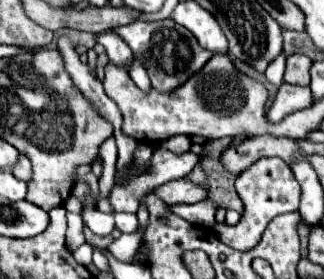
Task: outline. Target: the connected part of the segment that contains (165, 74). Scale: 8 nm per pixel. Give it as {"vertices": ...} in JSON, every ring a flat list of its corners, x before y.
{"vertices":[[140,17,130,25,116,27,114,31,130,45,132,53,144,63,148,77,152,81,152,87,158,91,174,91,190,75,200,71,206,65,206,61,210,61,210,57,214,55,212,51,204,51,198,45,196,37,186,27,180,27,178,23,174,23,170,19,148,23,148,21,144,21,144,17]]}

